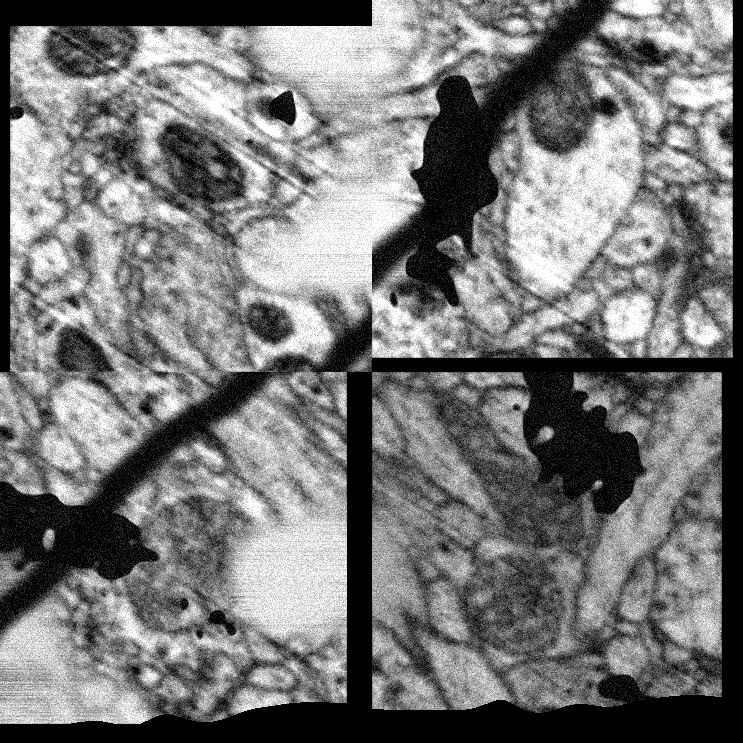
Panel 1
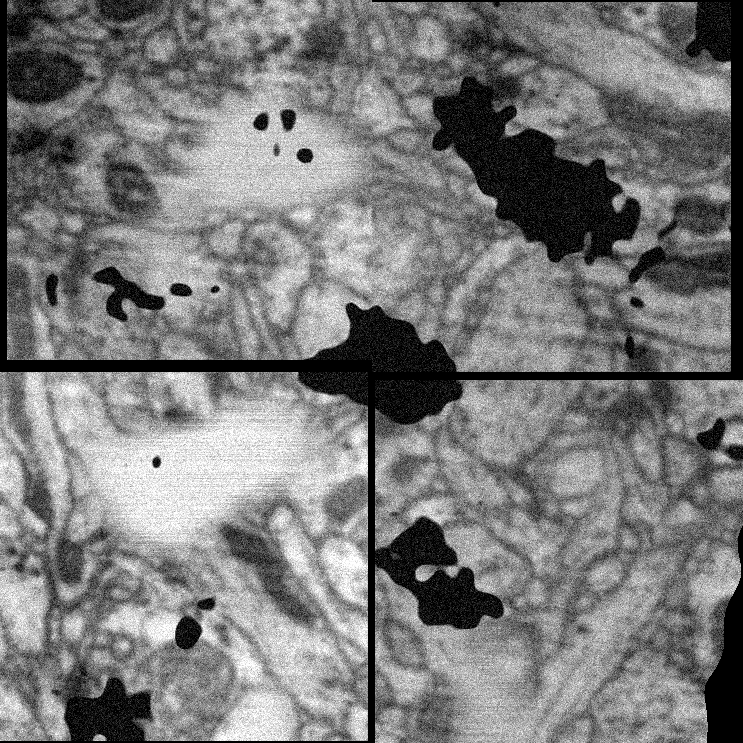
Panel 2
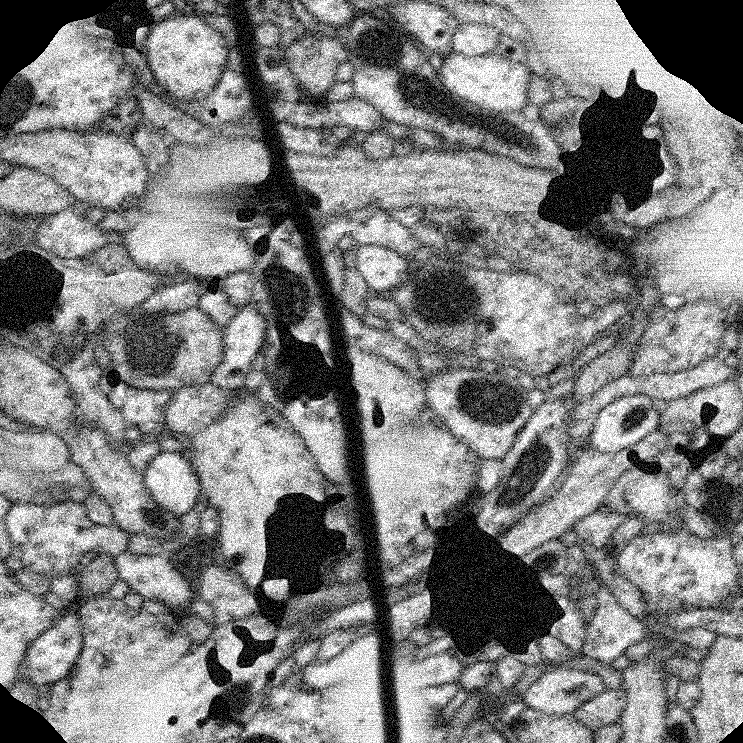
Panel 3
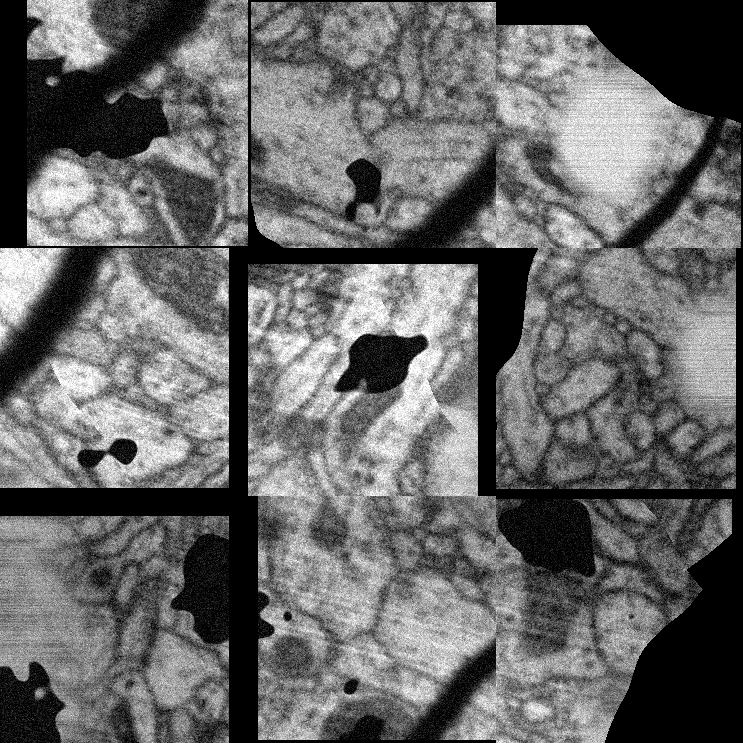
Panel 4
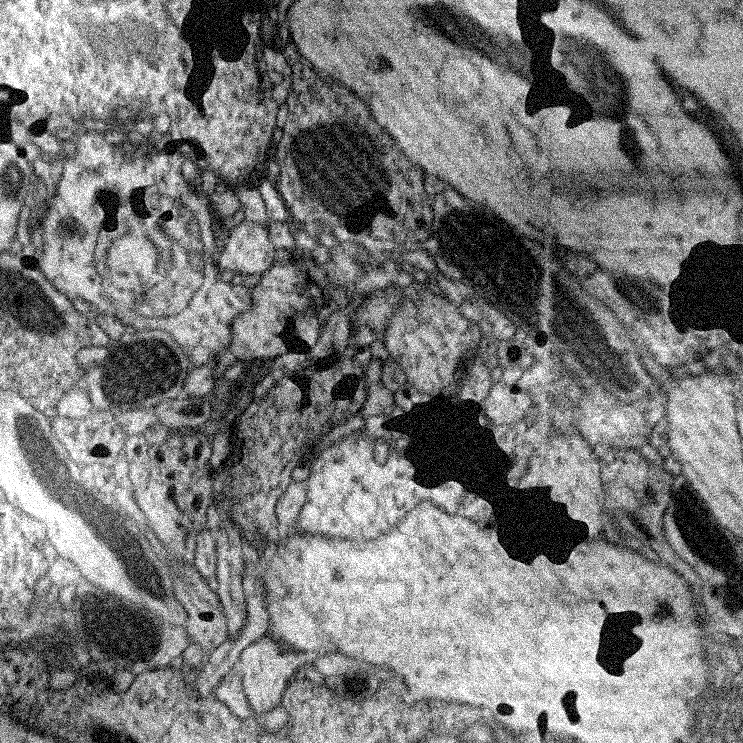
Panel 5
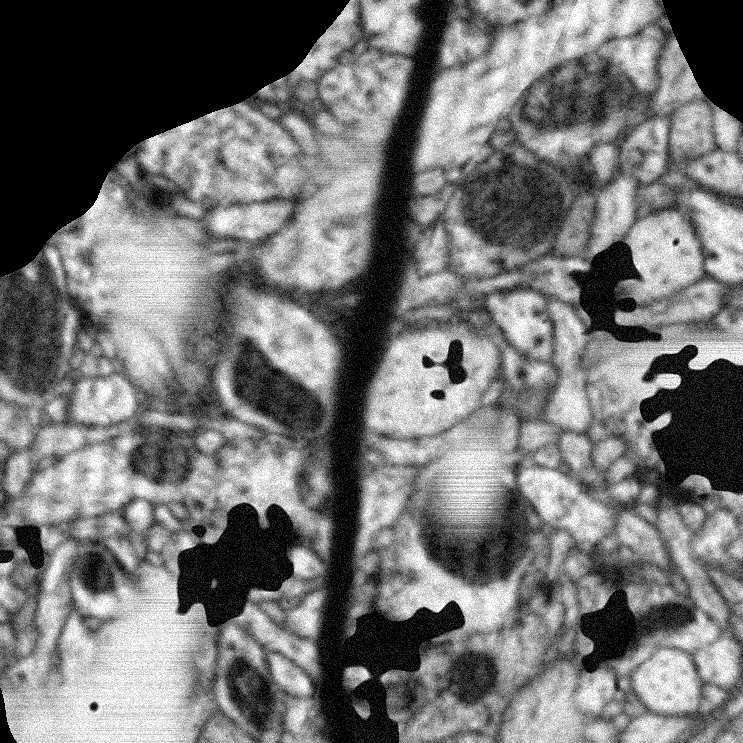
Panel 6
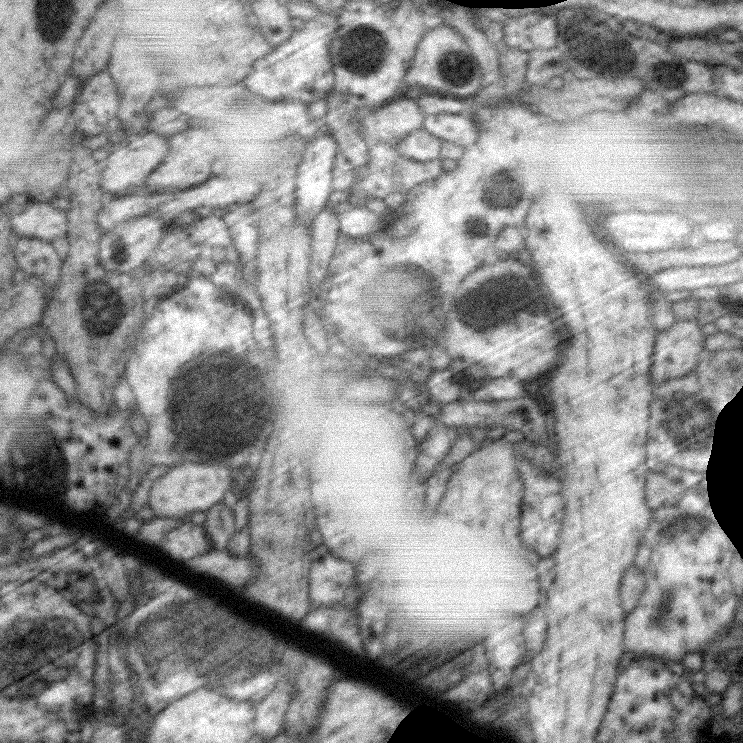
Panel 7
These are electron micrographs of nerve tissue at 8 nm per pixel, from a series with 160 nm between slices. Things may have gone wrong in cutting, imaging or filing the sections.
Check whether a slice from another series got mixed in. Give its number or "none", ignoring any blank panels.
5

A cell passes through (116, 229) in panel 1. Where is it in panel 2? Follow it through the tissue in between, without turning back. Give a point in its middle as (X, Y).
(25, 418)

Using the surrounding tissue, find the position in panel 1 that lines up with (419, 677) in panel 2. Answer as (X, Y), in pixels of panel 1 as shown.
(473, 549)

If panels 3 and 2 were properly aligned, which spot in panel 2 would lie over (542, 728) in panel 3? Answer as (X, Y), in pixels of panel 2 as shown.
(449, 11)

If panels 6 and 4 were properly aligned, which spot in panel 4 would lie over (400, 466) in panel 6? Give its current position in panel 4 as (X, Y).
(386, 657)

